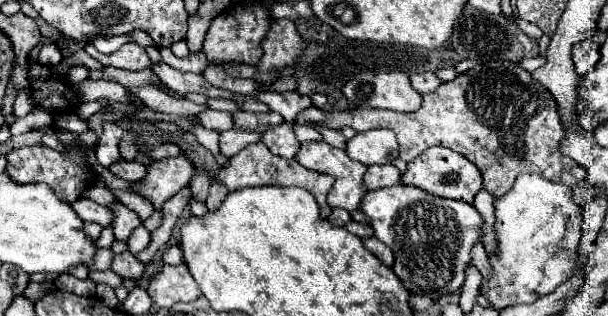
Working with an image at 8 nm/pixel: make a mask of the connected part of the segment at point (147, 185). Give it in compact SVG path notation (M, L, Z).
M185 155L159 159L147 167L145 179L135 183L133 189L145 199L149 199L155 205L155 209L161 209L167 199L171 199L191 181L193 173L195 165Z

